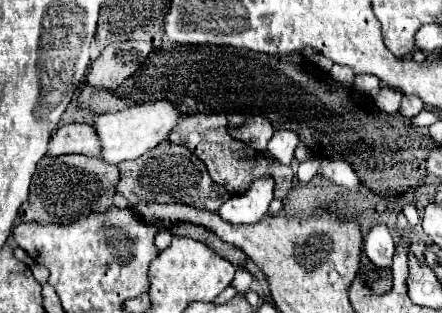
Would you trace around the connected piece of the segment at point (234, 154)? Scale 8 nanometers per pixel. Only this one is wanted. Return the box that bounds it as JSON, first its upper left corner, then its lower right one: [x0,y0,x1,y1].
[168,114,294,200]

